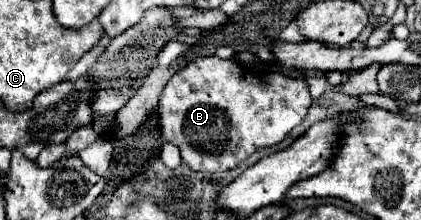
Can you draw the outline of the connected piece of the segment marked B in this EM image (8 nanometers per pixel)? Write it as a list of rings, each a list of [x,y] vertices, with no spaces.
[[[204,56],[172,76],[158,112],[162,134],[180,148],[182,160],[196,172],[214,174],[236,168],[256,148],[282,142],[306,118],[310,106],[306,76],[290,78],[272,70],[252,70],[236,60]]]

